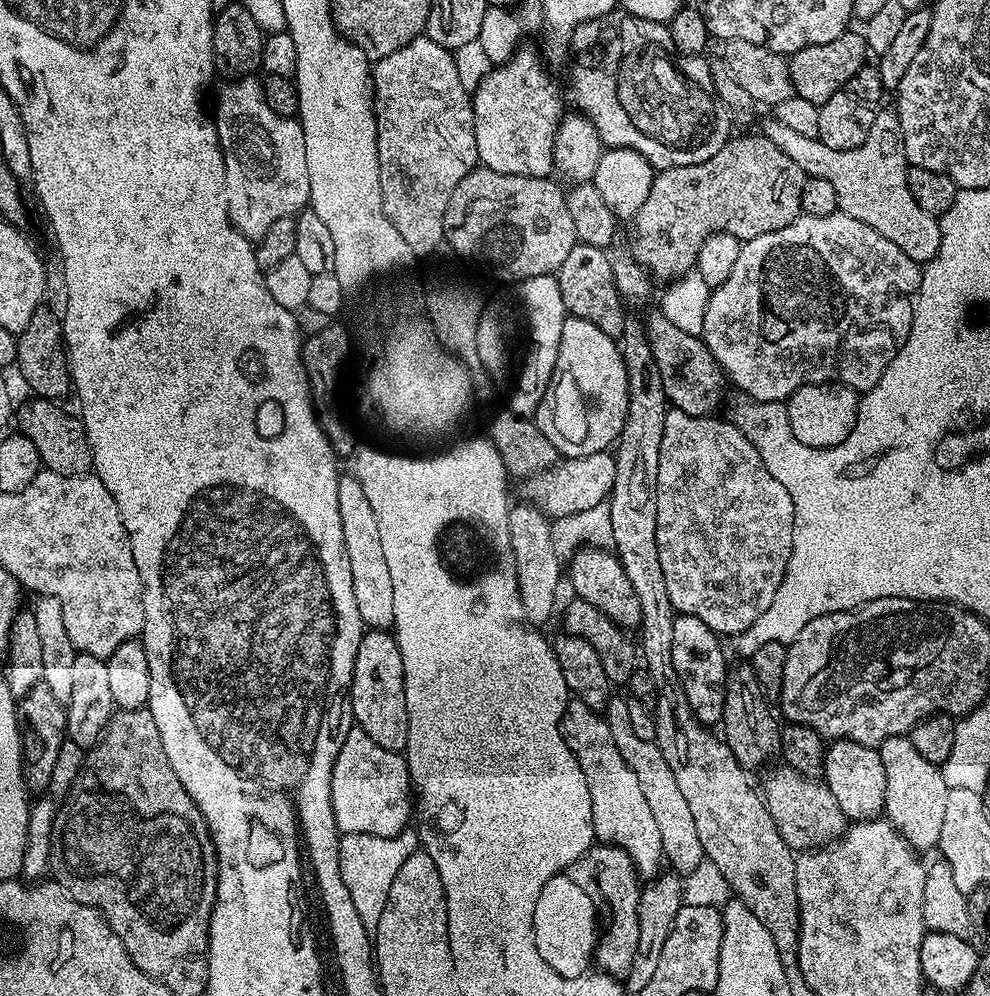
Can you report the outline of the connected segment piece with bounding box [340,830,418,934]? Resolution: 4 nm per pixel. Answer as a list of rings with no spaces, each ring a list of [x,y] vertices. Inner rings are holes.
[[[406,830],[394,838],[378,838],[370,834],[344,834],[340,836],[340,873],[346,890],[350,890],[350,899],[354,902],[354,910],[358,910],[358,918],[362,918],[362,926],[366,926],[369,934],[375,933],[378,918],[382,918],[382,906],[386,902],[386,894],[390,894],[390,882],[402,864],[418,851],[418,836],[415,831]]]

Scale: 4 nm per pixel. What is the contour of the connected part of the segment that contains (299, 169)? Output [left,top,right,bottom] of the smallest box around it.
[214,78,310,241]

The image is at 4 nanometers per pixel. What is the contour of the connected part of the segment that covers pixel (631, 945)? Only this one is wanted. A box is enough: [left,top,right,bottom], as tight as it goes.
[567,843,642,977]

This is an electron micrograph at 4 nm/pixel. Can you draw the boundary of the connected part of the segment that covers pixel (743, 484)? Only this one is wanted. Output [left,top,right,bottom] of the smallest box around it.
[658,408,794,638]

